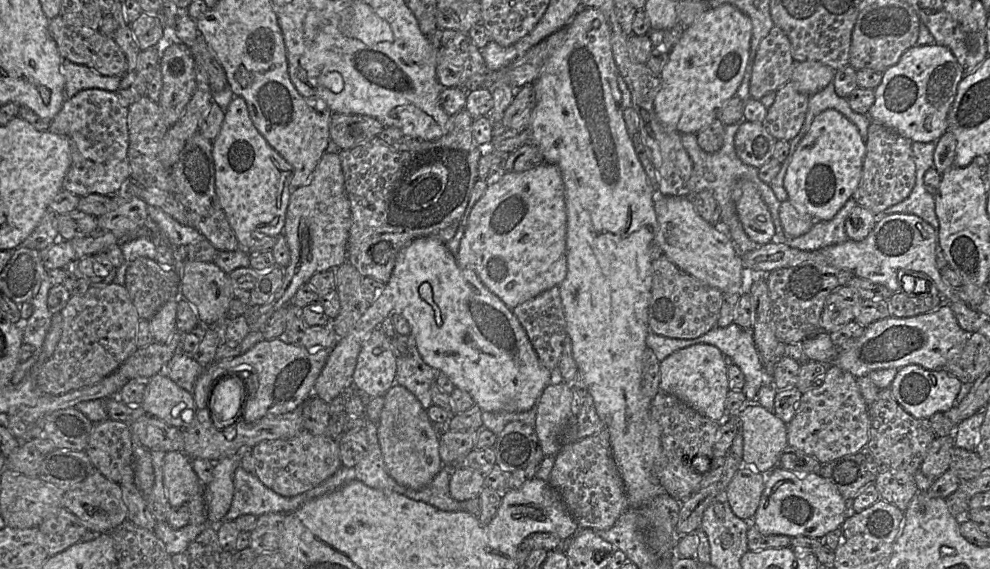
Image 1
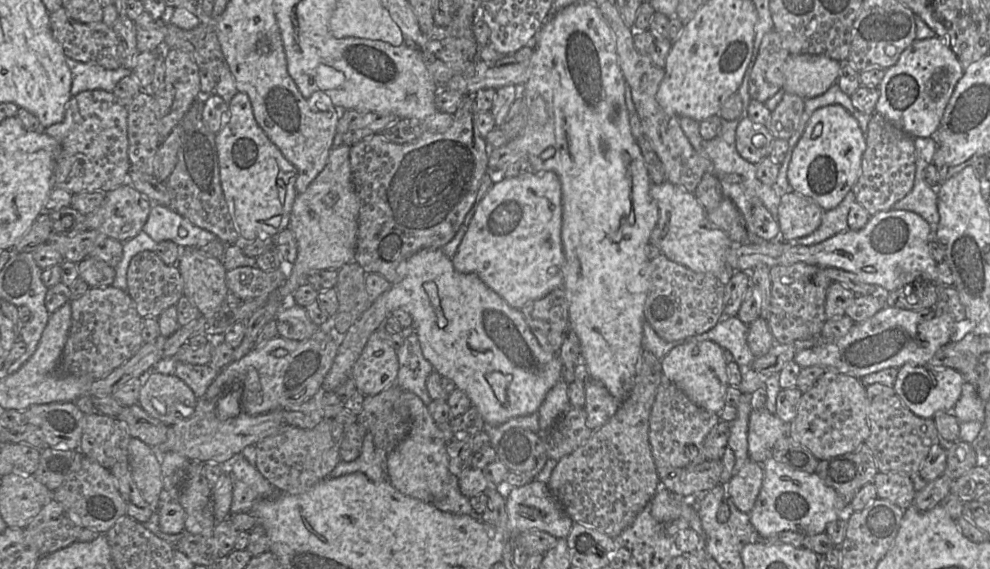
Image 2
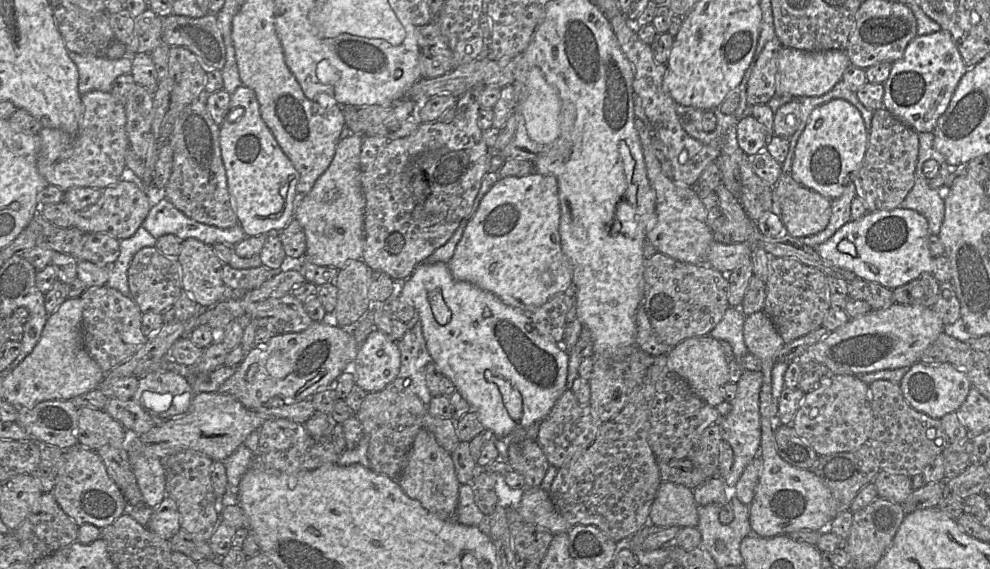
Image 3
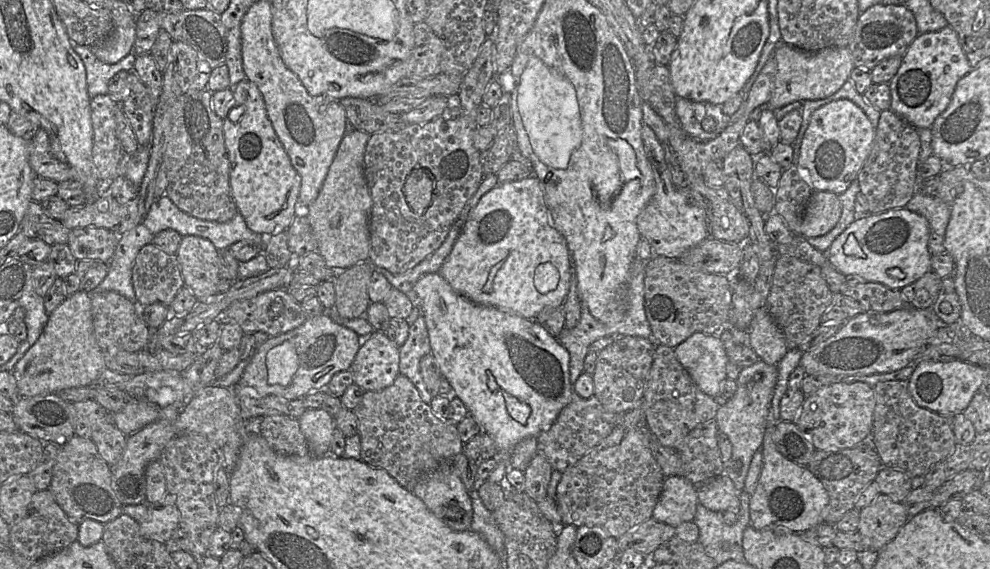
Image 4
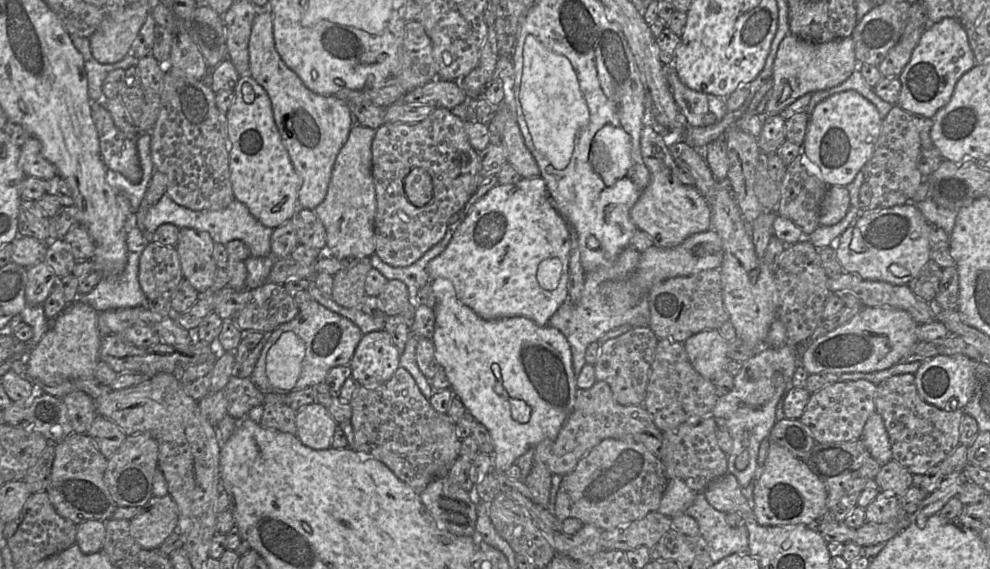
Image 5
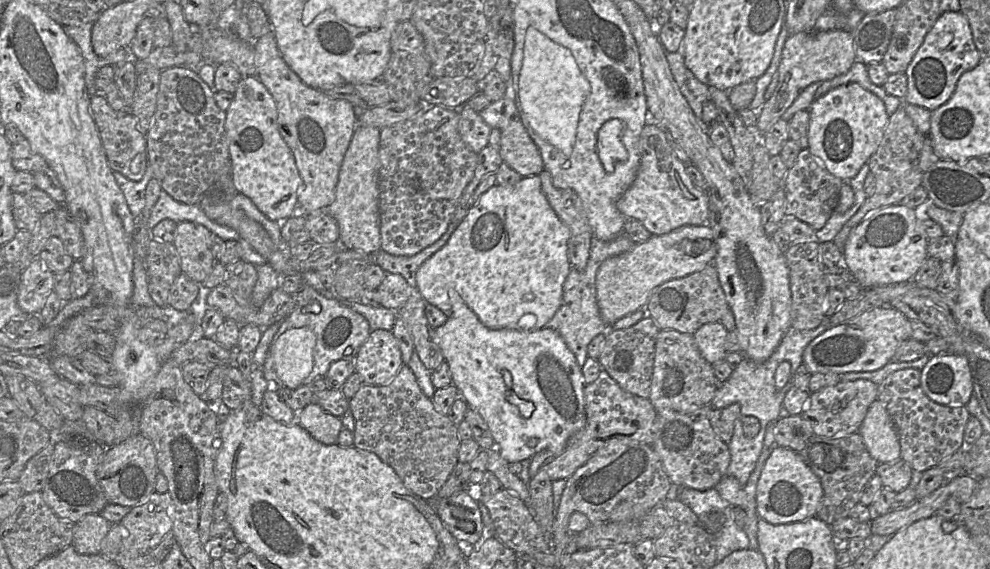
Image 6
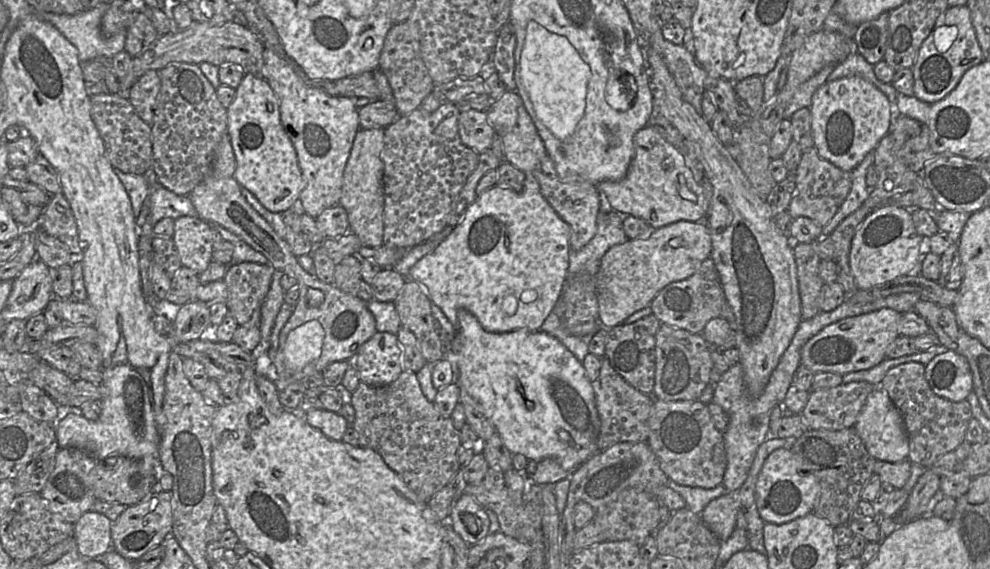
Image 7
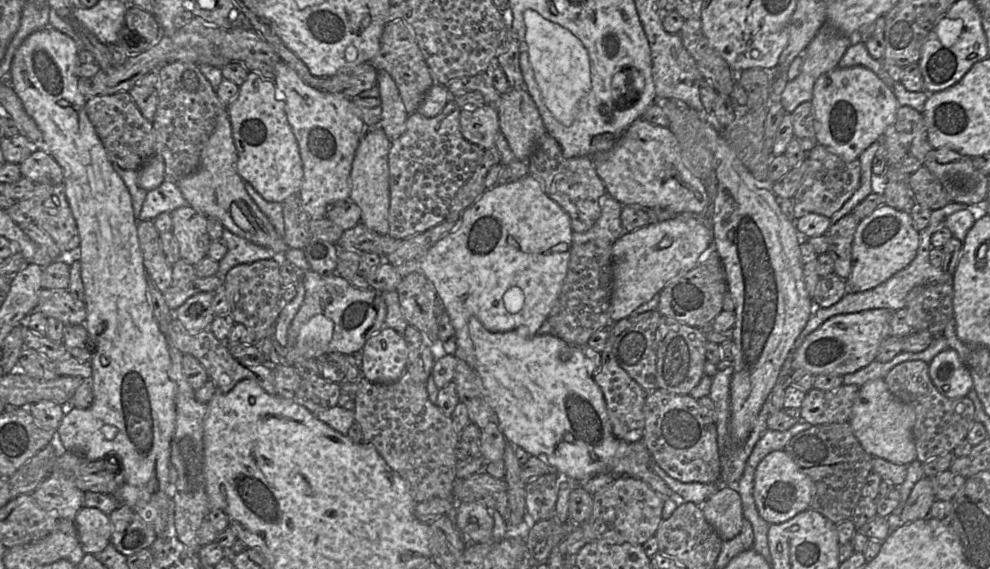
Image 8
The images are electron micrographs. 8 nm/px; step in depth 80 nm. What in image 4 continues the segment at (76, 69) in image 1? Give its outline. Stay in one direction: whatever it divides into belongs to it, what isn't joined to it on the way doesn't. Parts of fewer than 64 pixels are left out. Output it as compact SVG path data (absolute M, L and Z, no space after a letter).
M75 43L71 44L74 51L80 56L84 63L87 90L91 99L97 95L107 95L109 82L119 71L129 72L134 69L137 55L132 52L115 64L106 64L95 56L93 48Z

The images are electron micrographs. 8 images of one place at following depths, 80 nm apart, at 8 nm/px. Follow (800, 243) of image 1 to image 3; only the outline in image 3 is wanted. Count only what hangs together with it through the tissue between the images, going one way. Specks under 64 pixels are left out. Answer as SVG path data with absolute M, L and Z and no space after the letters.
M852 181L845 187L841 196L832 200L831 217L826 228L815 235L799 239L813 248L828 240L838 229L851 220L851 203L855 196L856 190Z

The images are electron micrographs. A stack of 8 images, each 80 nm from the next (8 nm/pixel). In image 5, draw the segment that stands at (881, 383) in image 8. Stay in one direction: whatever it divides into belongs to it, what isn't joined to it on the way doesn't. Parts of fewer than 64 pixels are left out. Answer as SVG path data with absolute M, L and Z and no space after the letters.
M874 412L867 420L861 437L871 456L881 465L893 460L889 435L883 418Z

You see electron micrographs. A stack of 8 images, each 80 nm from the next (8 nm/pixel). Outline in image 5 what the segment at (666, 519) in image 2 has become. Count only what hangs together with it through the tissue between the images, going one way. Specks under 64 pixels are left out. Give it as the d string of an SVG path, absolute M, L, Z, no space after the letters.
M671 478L657 511L669 518L685 513L692 505L696 493L683 480Z

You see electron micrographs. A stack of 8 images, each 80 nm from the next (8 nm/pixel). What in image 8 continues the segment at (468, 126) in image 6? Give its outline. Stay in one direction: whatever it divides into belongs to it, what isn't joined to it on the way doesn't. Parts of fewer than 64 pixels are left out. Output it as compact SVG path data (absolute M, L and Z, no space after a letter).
M486 104L478 108L461 109L460 131L467 141L484 150L494 146L500 132L496 107Z

